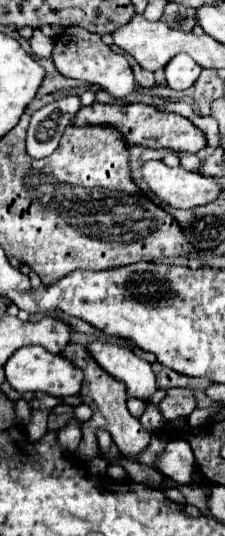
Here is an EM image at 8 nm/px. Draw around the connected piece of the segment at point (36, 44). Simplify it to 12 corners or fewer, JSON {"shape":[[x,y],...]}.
{"shape":[[41,30],[29,40],[37,58],[51,58],[55,42]]}

